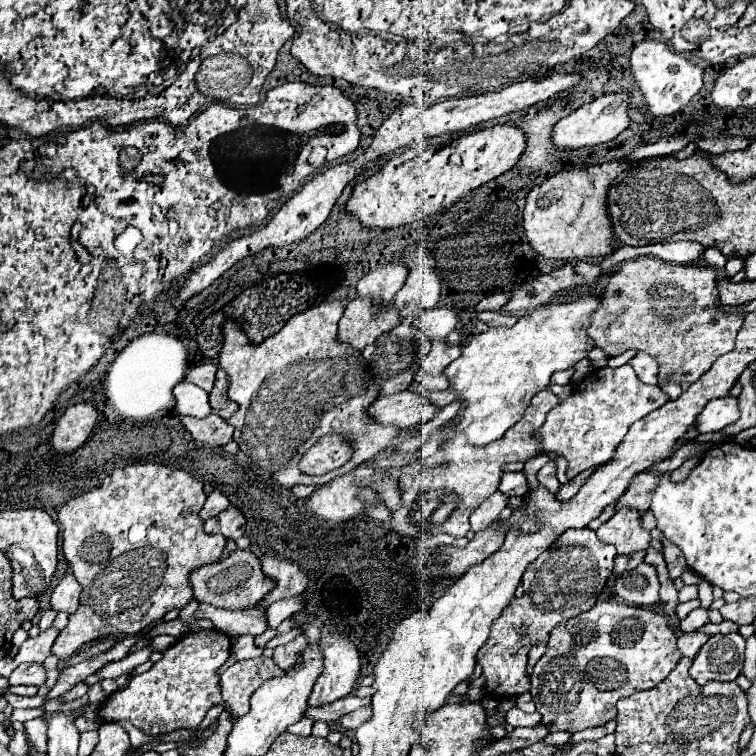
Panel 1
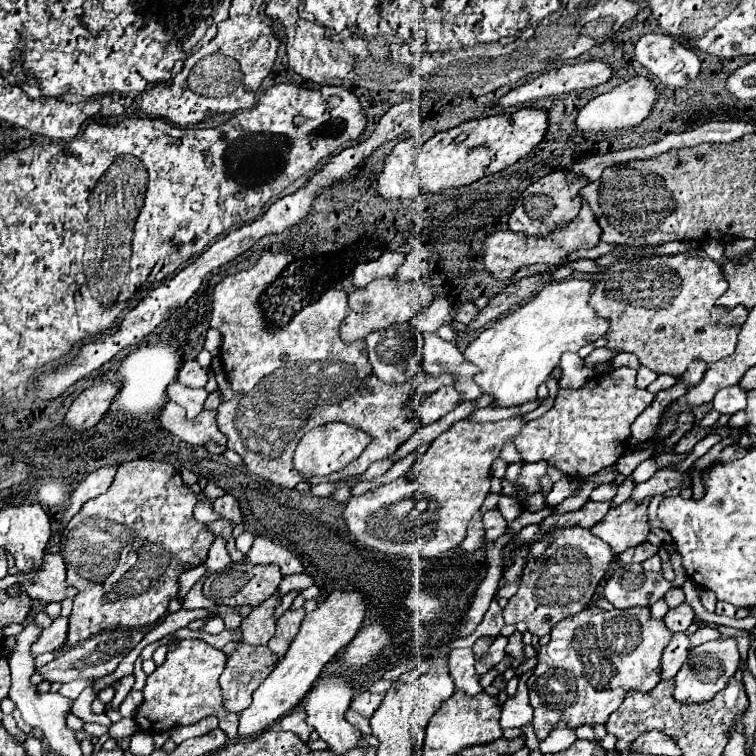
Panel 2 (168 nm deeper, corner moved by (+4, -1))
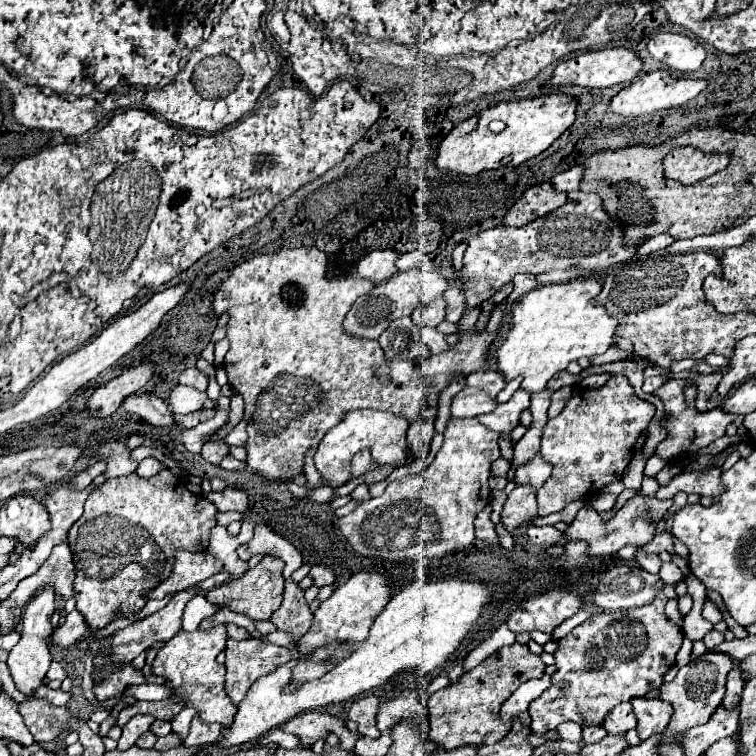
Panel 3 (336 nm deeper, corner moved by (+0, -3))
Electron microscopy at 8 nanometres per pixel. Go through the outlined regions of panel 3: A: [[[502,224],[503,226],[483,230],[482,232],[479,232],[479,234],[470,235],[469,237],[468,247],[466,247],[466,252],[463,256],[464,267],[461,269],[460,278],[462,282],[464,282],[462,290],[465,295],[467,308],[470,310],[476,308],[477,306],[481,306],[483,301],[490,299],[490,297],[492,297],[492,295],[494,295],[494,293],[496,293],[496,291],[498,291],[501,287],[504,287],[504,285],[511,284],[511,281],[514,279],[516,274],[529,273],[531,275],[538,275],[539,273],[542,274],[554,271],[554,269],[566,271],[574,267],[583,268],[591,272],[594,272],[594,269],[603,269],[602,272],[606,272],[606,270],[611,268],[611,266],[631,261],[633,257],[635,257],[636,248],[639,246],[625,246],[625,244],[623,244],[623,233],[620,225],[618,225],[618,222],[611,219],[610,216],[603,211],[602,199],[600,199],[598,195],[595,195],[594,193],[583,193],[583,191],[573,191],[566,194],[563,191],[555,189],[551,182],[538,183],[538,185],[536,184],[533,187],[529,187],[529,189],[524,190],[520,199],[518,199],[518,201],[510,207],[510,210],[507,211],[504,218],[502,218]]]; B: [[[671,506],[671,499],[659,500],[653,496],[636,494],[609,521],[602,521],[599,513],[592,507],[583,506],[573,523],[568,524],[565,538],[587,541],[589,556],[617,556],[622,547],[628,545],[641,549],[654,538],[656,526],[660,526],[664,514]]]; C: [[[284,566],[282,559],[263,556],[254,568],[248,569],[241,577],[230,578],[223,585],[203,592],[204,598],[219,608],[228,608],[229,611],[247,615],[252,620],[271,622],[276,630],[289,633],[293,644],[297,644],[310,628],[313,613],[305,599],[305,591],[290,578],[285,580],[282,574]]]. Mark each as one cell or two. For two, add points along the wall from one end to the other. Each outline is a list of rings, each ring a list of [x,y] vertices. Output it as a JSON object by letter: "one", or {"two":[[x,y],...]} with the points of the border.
{"A":{"two":[[567,193],[567,200],[562,206],[534,221],[521,227],[503,226]]},"B":"one","C":{"two":[[285,580],[282,600],[268,621]]}}

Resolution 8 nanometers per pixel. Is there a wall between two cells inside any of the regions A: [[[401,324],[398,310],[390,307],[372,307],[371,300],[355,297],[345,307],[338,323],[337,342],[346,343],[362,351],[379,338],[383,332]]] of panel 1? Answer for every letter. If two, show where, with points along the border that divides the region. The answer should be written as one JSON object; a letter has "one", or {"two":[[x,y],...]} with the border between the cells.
{"A":"one"}

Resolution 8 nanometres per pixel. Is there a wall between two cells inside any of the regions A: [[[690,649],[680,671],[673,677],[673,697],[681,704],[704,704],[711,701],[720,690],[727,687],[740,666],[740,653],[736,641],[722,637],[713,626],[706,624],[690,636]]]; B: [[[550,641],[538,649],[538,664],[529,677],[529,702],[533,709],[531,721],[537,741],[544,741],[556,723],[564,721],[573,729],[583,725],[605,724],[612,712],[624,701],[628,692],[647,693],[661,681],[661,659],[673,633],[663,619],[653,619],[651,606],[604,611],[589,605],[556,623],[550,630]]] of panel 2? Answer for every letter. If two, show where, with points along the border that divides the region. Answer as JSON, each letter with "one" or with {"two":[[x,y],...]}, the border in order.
{"A":{"two":[[722,637],[706,642],[691,648]]},"B":"one"}

